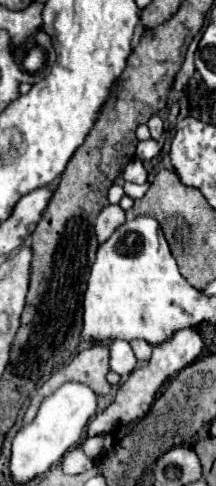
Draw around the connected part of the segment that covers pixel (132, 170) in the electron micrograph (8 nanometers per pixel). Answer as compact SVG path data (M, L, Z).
M136 158L136 160L132 160L126 168L124 168L124 180L126 182L136 182L136 184L142 184L142 182L146 182L146 178L148 178L148 172L146 172L146 168L142 166L142 162Z

